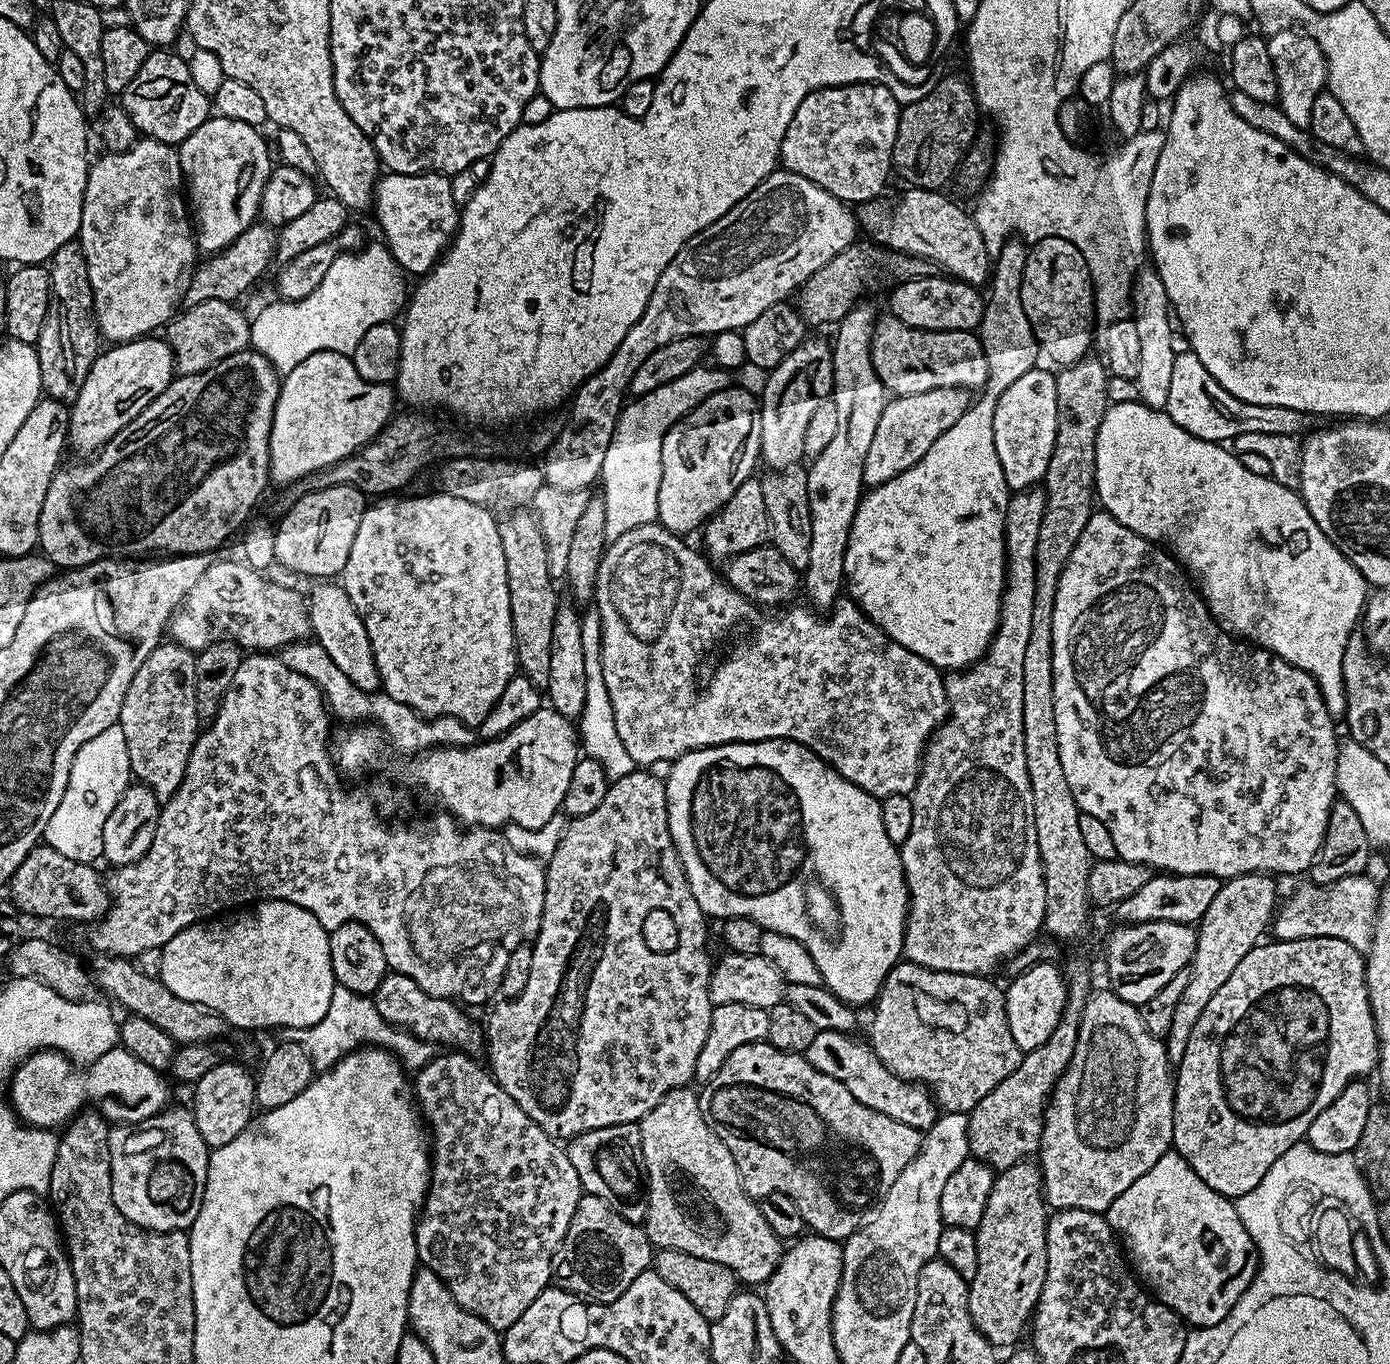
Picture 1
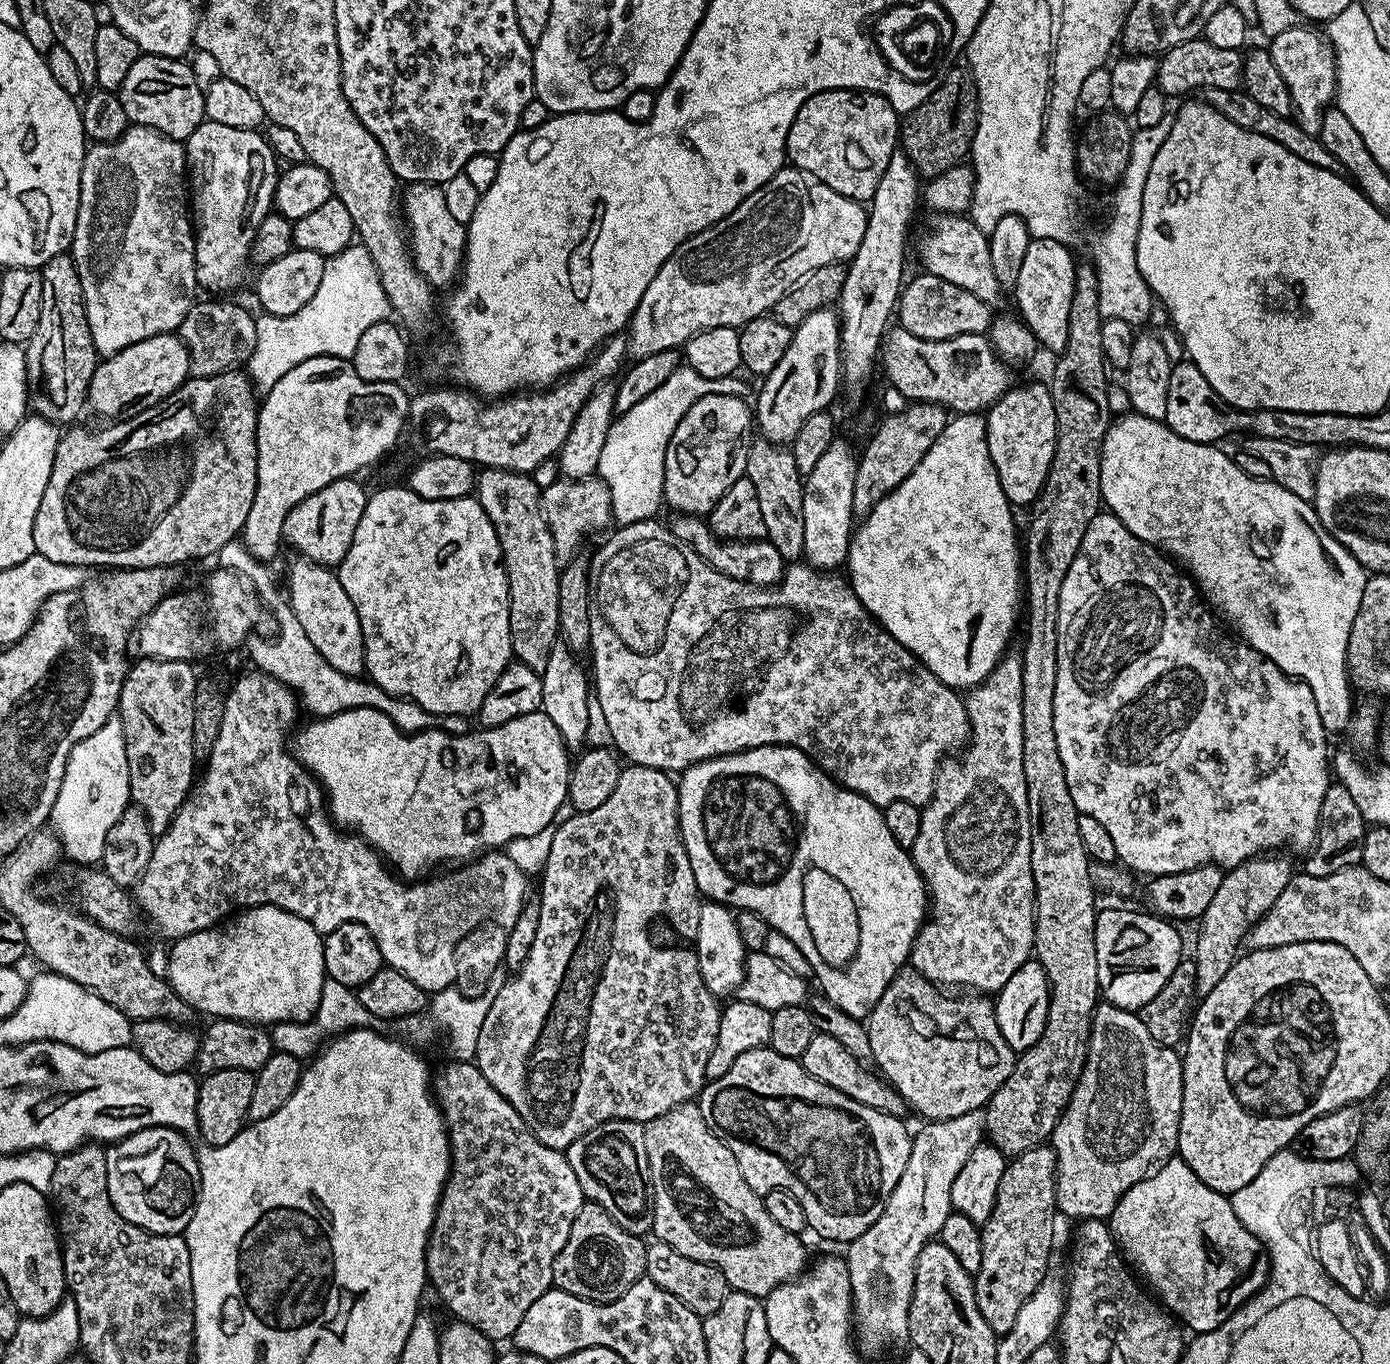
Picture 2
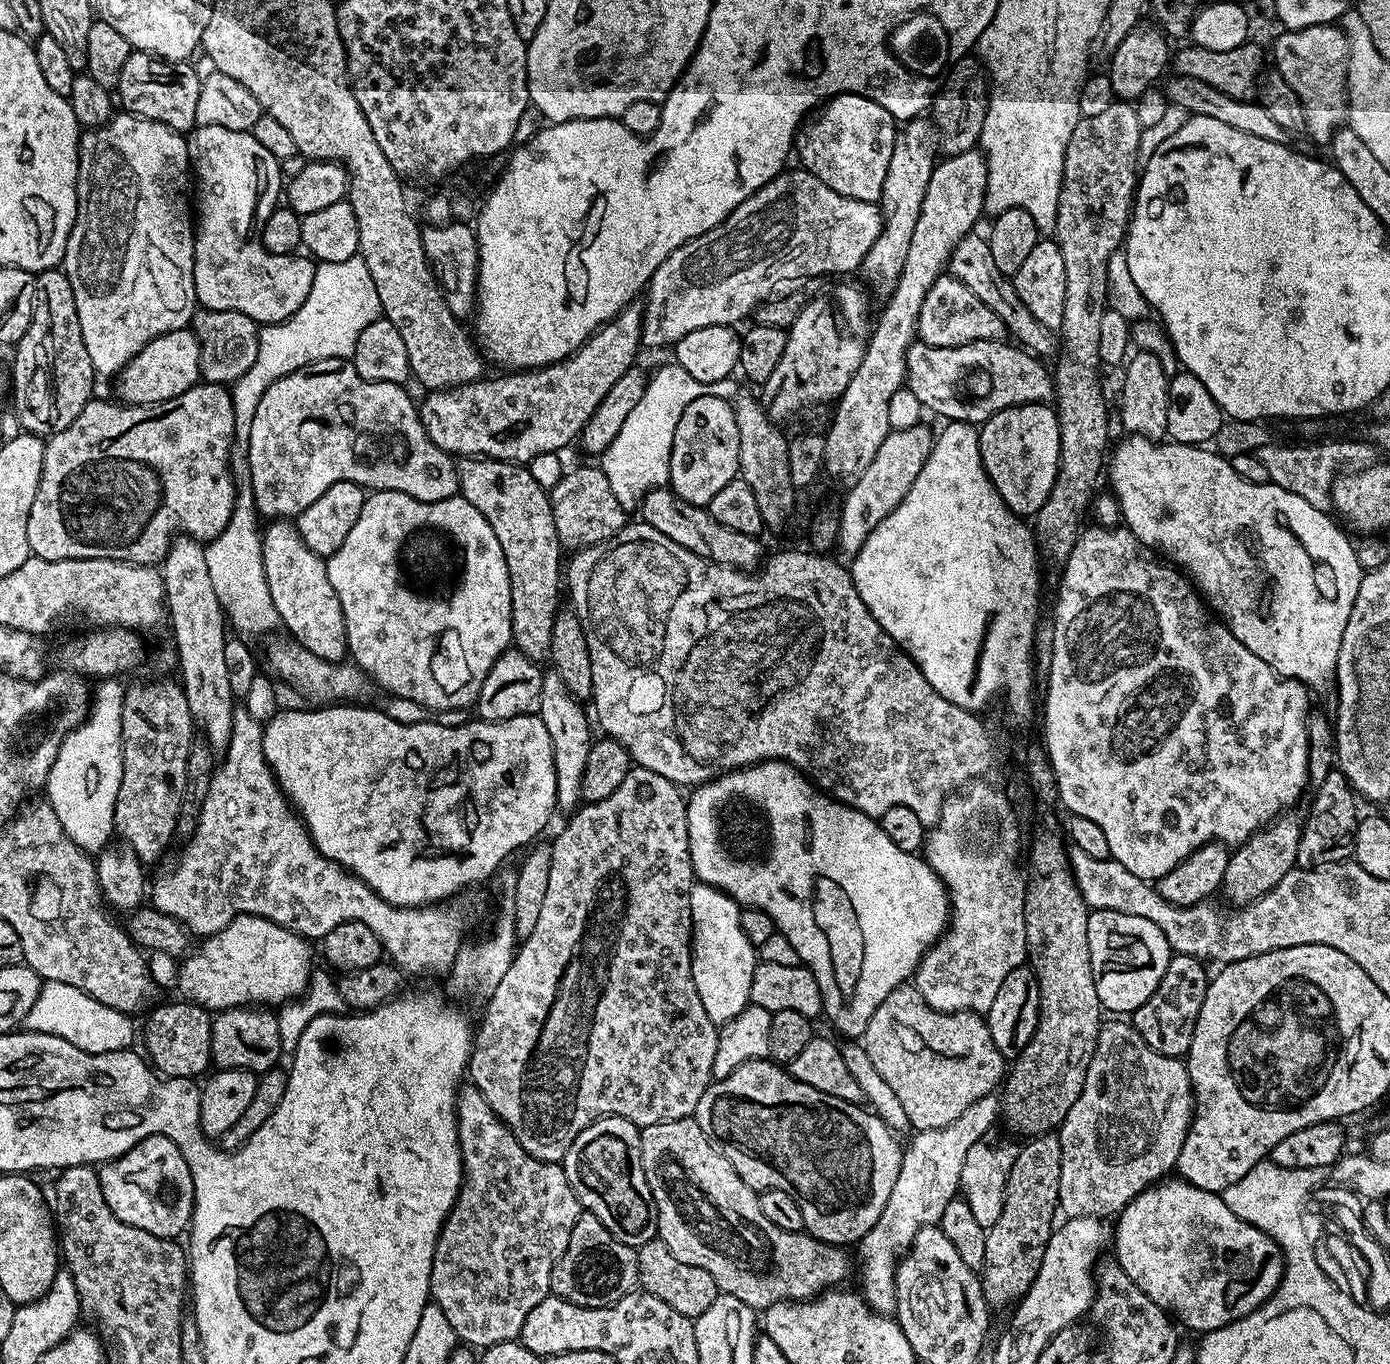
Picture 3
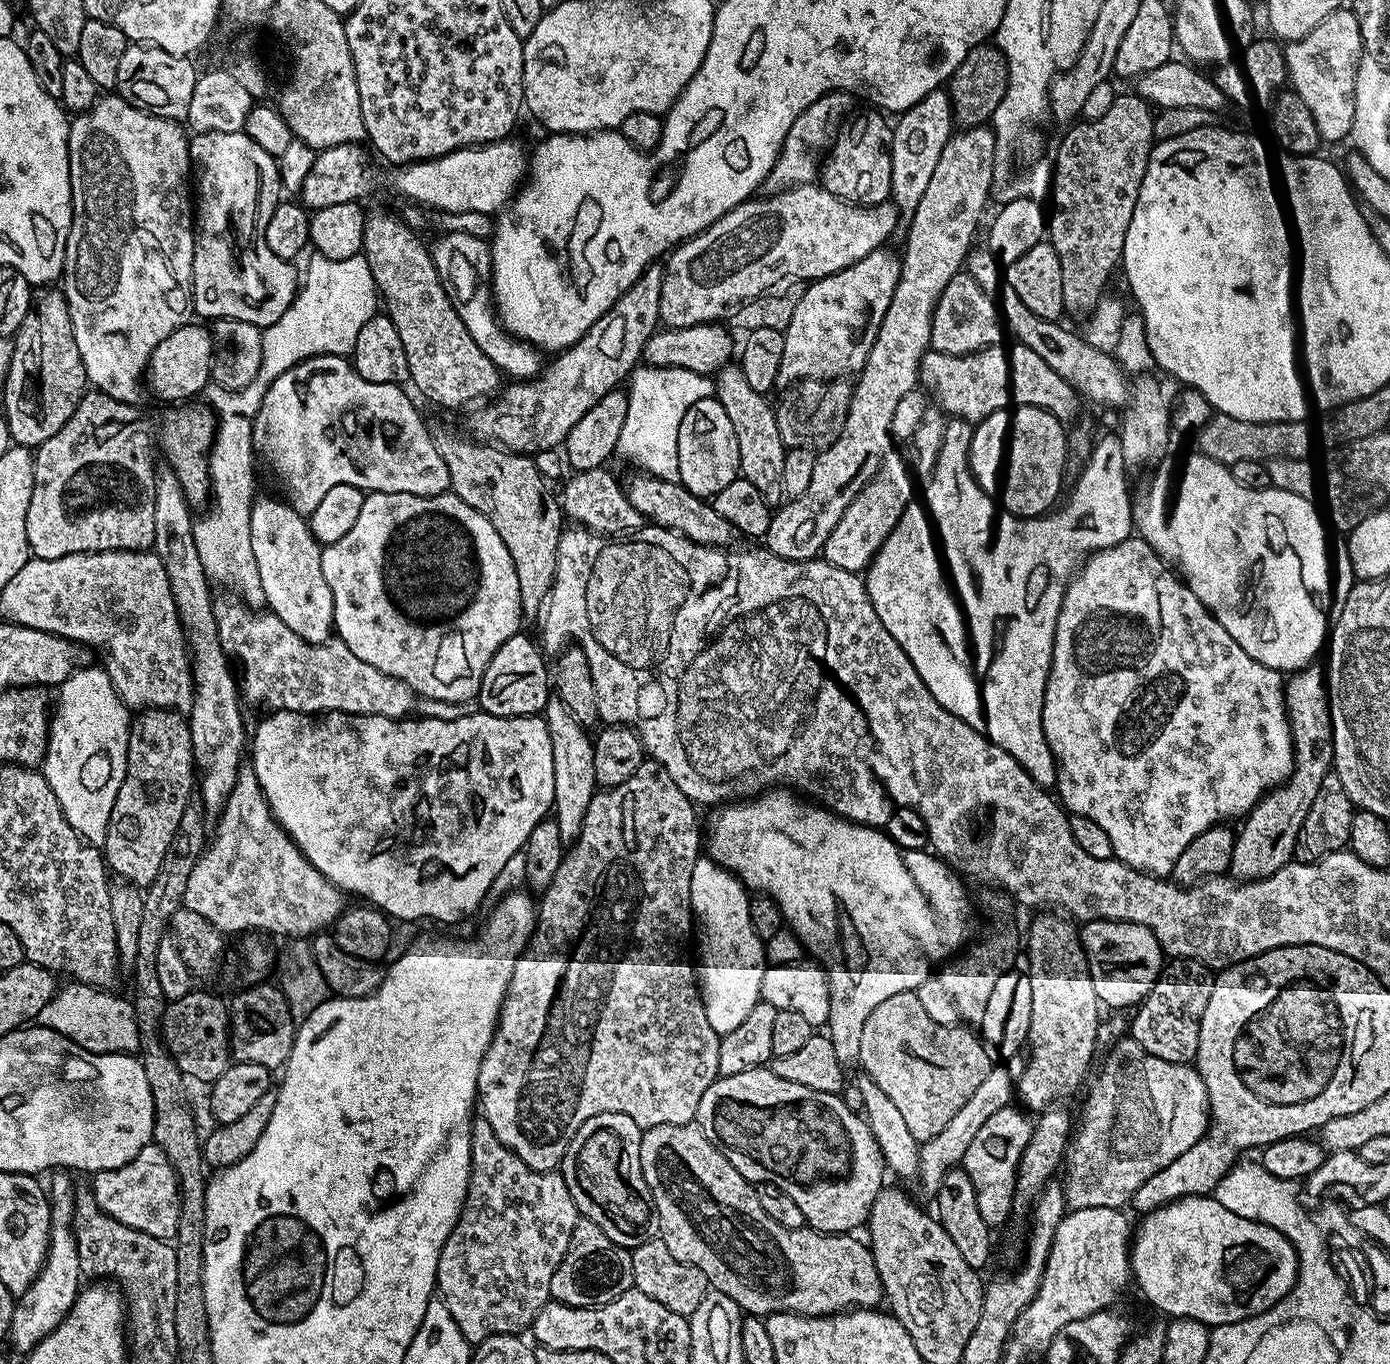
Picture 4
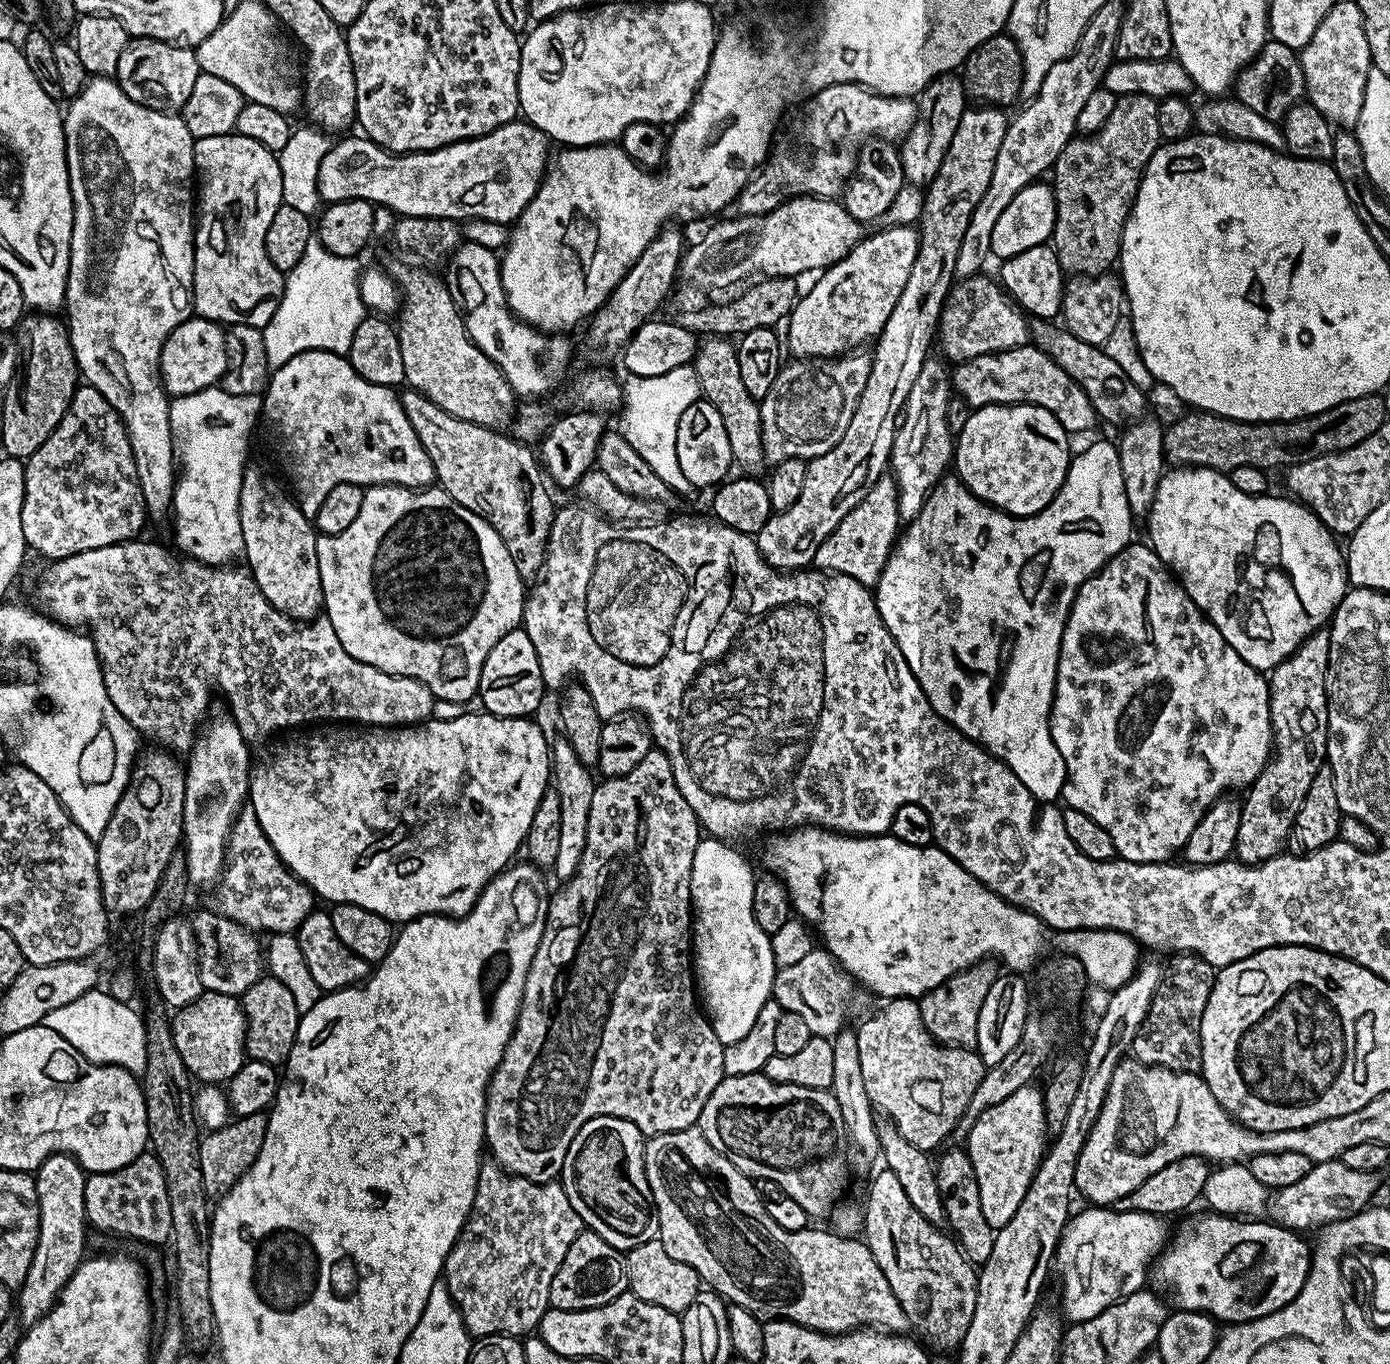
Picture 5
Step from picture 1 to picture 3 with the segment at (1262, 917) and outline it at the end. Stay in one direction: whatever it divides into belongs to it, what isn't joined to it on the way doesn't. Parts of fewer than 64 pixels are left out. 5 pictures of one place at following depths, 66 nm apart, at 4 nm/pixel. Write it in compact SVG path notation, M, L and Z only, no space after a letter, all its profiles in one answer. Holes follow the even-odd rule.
M1292 815L1277 816L1271 824L1255 832L1248 841L1239 845L1229 855L1222 896L1225 896L1232 906L1254 903L1270 890L1274 890L1274 886L1278 886L1278 882L1282 882L1282 878L1286 878L1286 874L1290 874L1296 867L1302 820L1301 817Z

